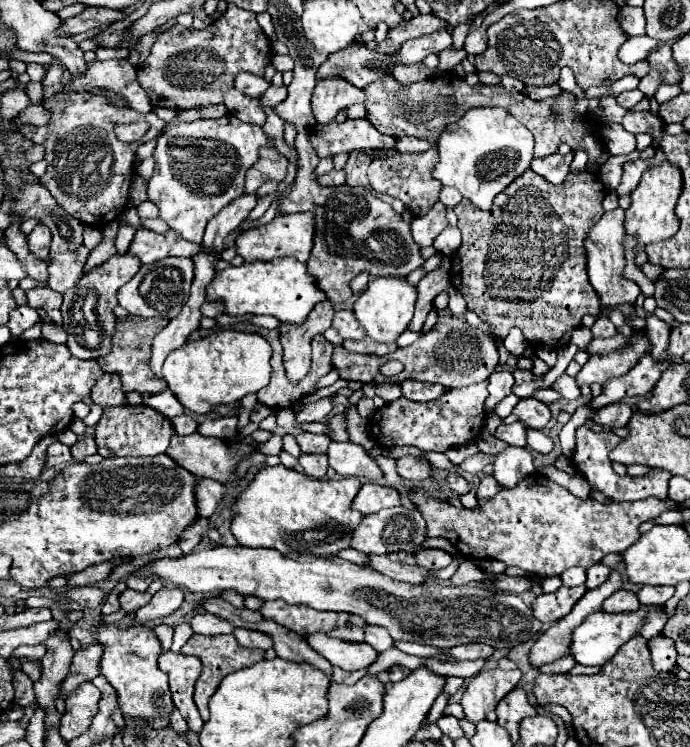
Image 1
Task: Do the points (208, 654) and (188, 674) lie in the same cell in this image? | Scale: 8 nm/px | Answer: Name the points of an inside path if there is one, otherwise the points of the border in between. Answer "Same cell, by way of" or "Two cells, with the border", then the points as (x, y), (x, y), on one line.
Two cells, with the border (181, 652), (198, 657), (201, 661), (201, 675), (198, 681), (196, 681), (193, 700), (205, 722)

